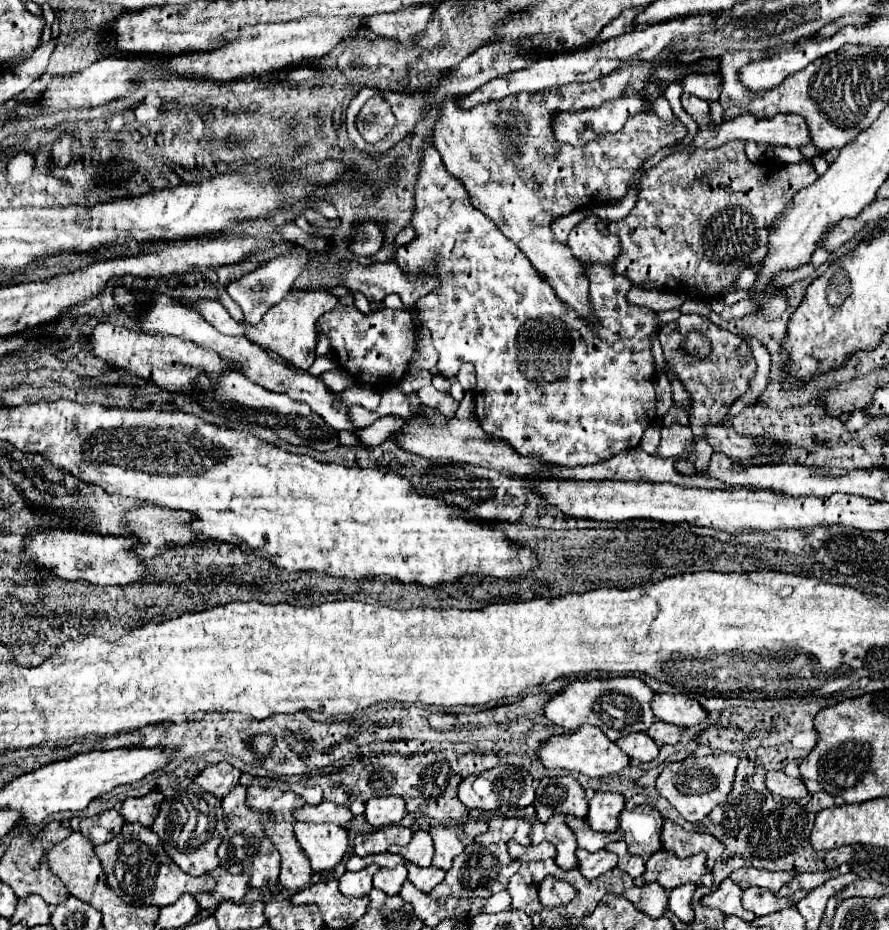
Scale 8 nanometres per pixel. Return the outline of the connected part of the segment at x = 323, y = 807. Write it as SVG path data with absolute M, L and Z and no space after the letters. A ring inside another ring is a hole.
M322 801L320 805L304 805L294 811L296 821L308 821L308 823L336 823L340 827L346 827L352 819L352 811L348 807Z

